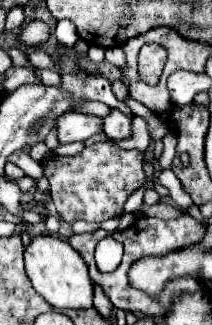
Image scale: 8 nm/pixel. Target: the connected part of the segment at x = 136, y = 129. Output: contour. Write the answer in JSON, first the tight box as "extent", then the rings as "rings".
{"extent":[113,116,151,152],"rings":[[[137,116],[131,118],[131,136],[125,138],[125,140],[113,140],[113,144],[117,144],[119,148],[125,148],[125,150],[135,148],[135,150],[141,150],[141,152],[147,150],[149,142],[151,142],[151,138],[149,138],[147,122],[137,118]]]}

